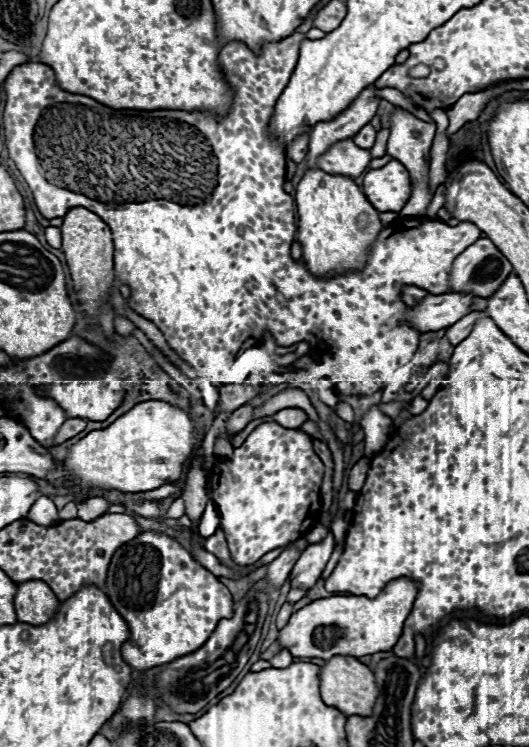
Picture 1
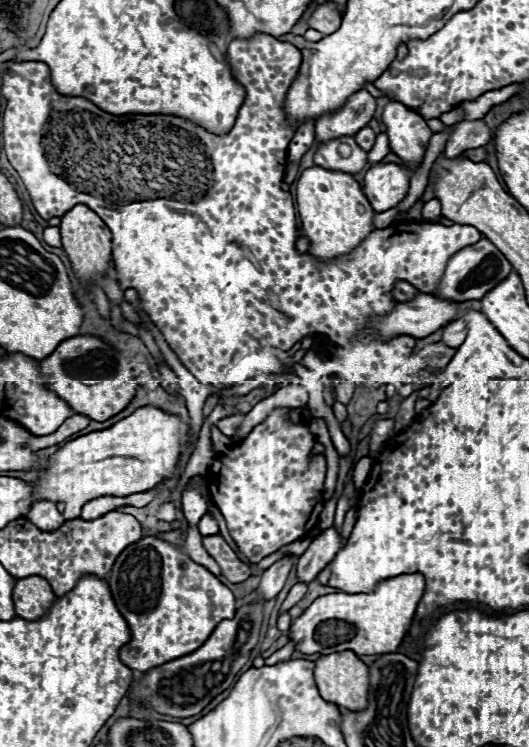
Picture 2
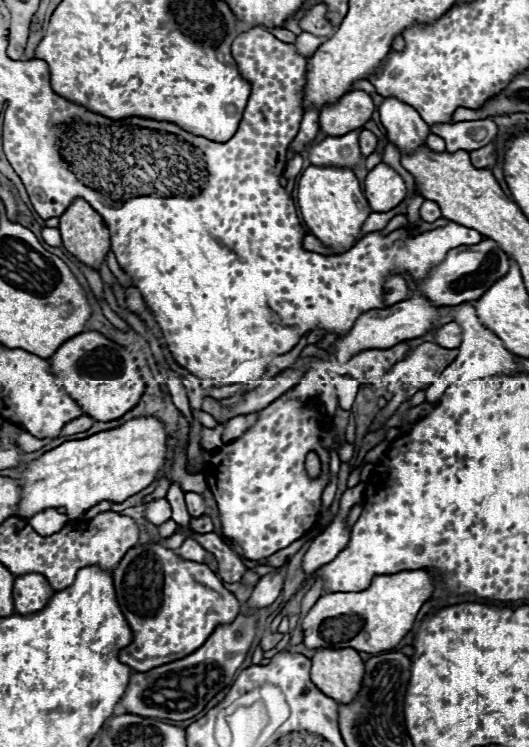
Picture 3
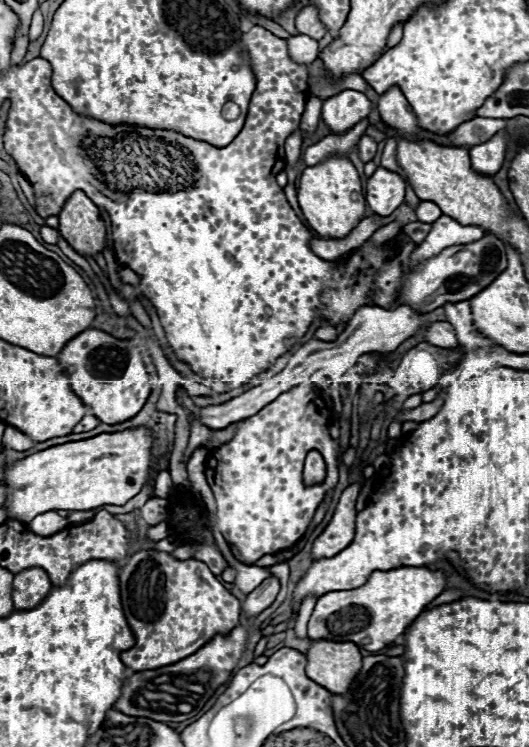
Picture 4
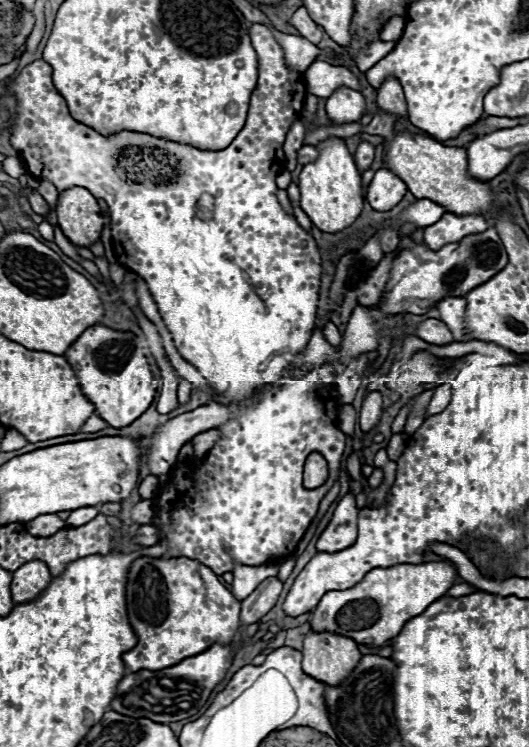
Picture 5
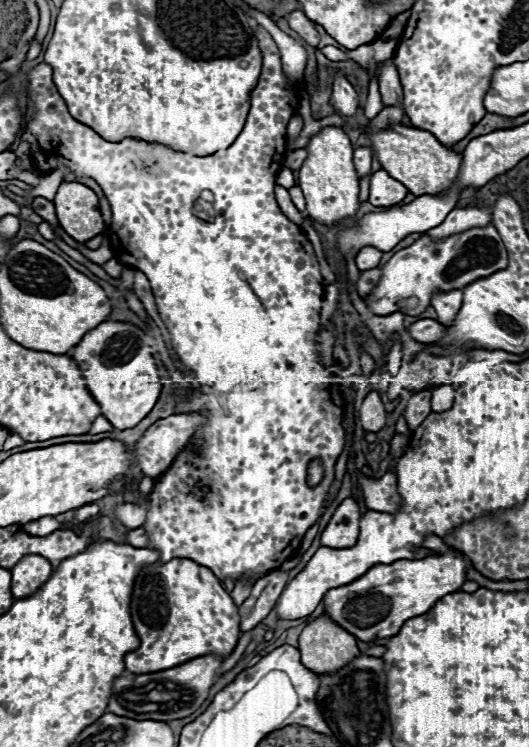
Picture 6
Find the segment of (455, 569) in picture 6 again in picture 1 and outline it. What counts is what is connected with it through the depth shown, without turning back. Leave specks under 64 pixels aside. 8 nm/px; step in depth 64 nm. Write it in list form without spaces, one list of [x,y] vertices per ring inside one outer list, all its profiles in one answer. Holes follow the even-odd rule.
[[[402,576],[400,580],[390,580],[380,596],[328,596],[318,598],[302,610],[294,612],[288,624],[280,630],[280,644],[288,648],[292,656],[298,658],[332,658],[336,654],[350,656],[366,656],[376,652],[388,652],[394,648],[396,640],[402,634],[404,620],[412,612],[412,604],[416,600],[416,580],[408,580]]]

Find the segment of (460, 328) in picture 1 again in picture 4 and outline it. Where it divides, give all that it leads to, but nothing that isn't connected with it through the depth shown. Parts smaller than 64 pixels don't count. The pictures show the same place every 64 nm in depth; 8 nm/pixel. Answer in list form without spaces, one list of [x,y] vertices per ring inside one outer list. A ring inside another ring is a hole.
[[[432,322],[426,326],[424,334],[426,334],[426,340],[434,346],[440,346],[440,348],[458,346],[456,336],[454,336],[454,328],[448,322]]]

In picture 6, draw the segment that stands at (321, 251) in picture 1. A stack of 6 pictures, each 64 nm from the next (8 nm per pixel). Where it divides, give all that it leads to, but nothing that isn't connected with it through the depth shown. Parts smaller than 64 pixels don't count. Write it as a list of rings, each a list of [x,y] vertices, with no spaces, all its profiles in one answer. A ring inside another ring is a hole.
[[[326,126],[318,134],[310,138],[306,144],[308,158],[304,160],[298,172],[298,186],[306,198],[306,210],[310,218],[318,220],[320,224],[340,224],[344,218],[354,216],[360,202],[358,202],[358,174],[352,164],[352,144],[348,134],[342,128]]]

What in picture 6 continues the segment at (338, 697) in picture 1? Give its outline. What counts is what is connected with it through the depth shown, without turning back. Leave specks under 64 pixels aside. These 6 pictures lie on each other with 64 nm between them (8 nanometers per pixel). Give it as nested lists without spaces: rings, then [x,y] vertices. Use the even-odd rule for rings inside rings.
[[[320,614],[318,618],[308,622],[308,626],[302,630],[302,634],[298,638],[298,648],[302,652],[302,664],[316,674],[336,672],[360,654],[356,638],[350,632],[344,632],[344,628],[340,628],[334,620],[328,620],[328,616],[324,616],[324,614]]]

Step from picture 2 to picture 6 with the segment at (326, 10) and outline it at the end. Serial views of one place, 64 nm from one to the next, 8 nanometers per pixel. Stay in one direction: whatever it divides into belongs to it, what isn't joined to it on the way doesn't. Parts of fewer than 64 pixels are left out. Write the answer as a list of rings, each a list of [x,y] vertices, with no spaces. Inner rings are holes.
[[[296,10],[296,12],[290,12],[288,16],[286,16],[286,20],[288,20],[288,26],[308,44],[308,46],[318,46],[318,42],[320,42],[320,34],[316,32],[316,28],[314,28],[314,22],[312,20],[308,20],[306,16],[304,16],[304,12],[302,10]]]

